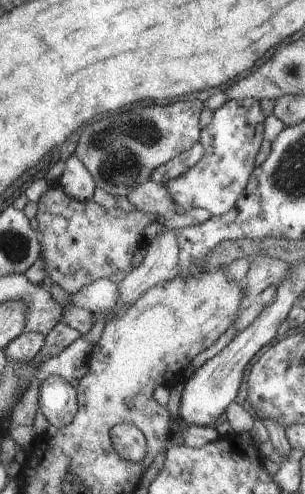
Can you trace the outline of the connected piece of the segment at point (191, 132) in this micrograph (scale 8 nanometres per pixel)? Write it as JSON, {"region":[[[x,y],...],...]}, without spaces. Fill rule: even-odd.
{"region":[[[194,99],[164,106],[139,104],[135,109],[108,115],[82,131],[74,154],[92,174],[98,188],[115,197],[126,197],[135,186],[148,180],[159,165],[199,142],[199,119],[204,107],[205,103]]]}

